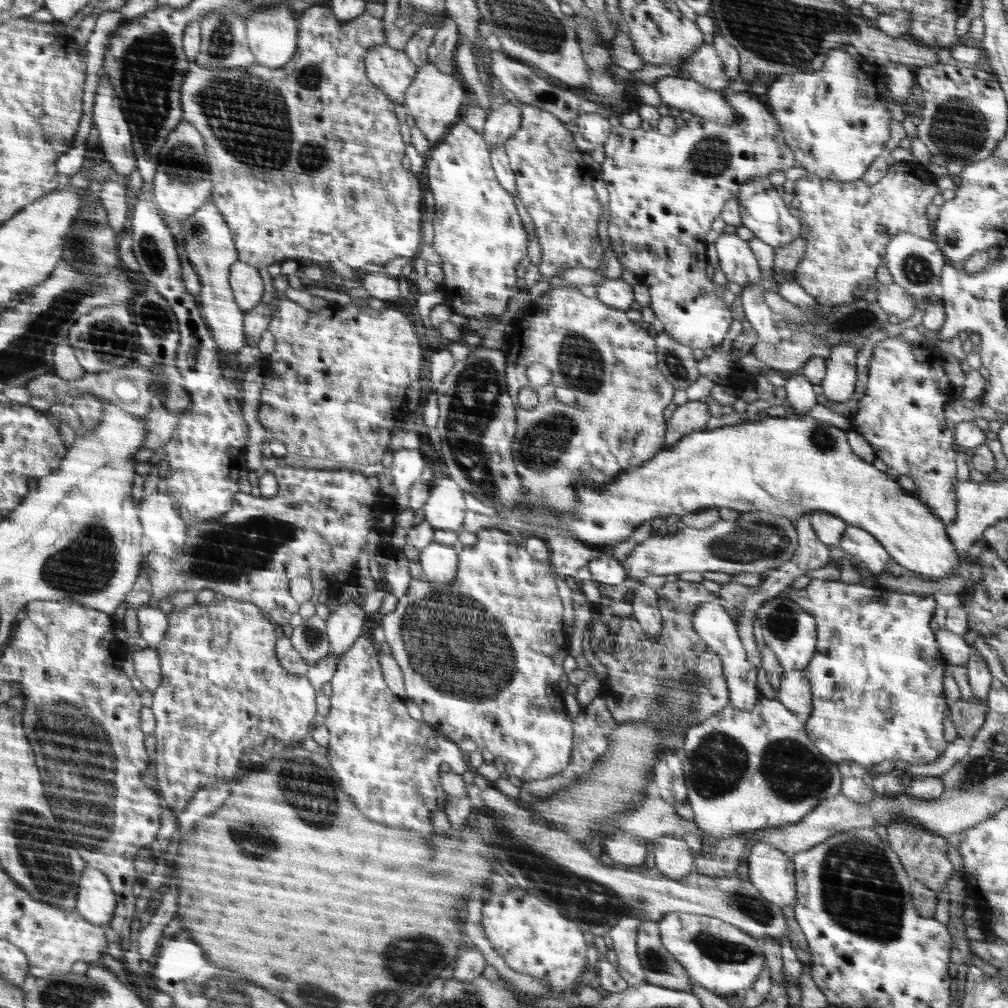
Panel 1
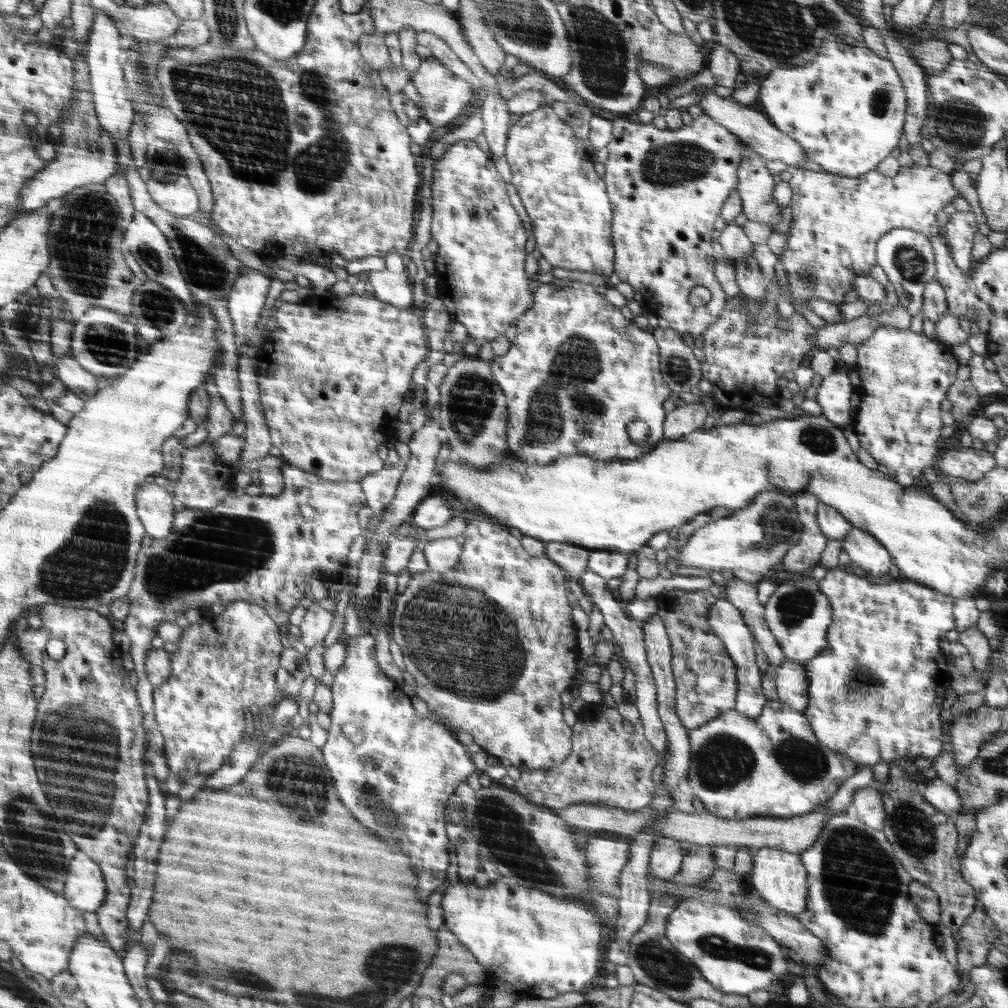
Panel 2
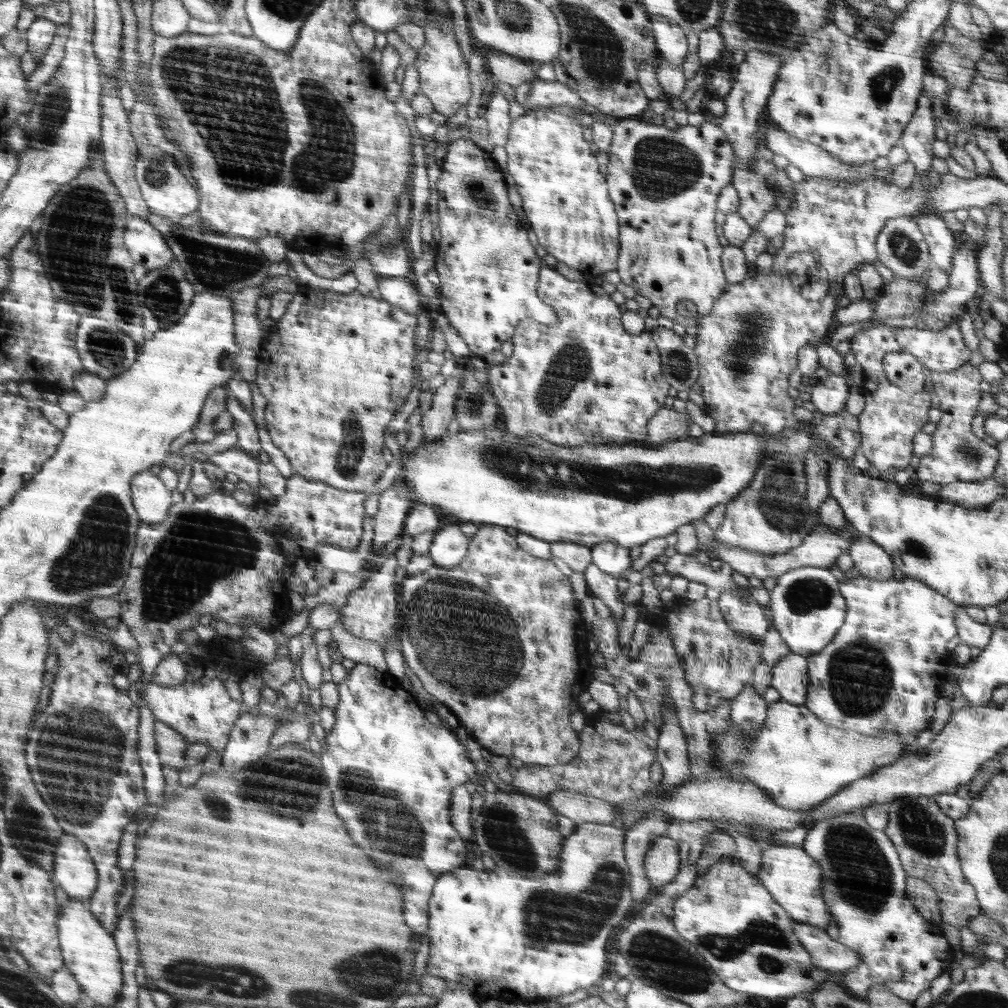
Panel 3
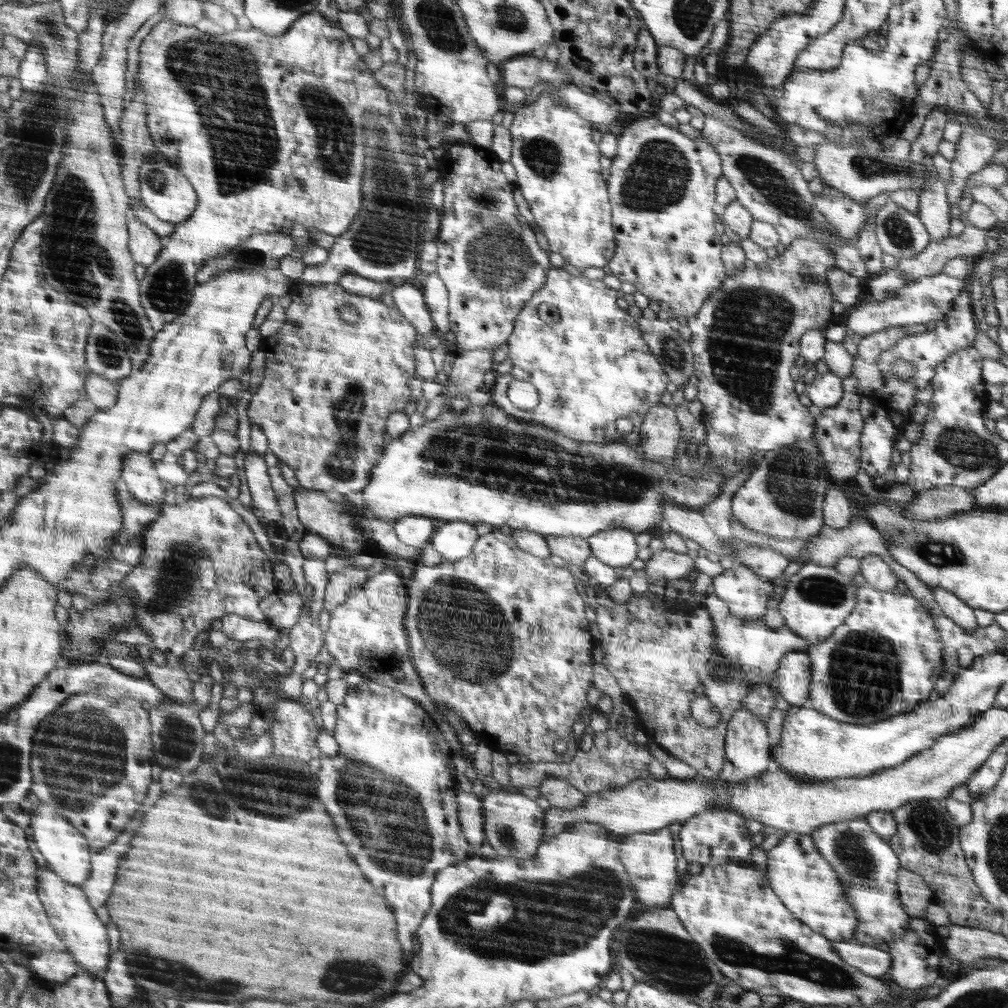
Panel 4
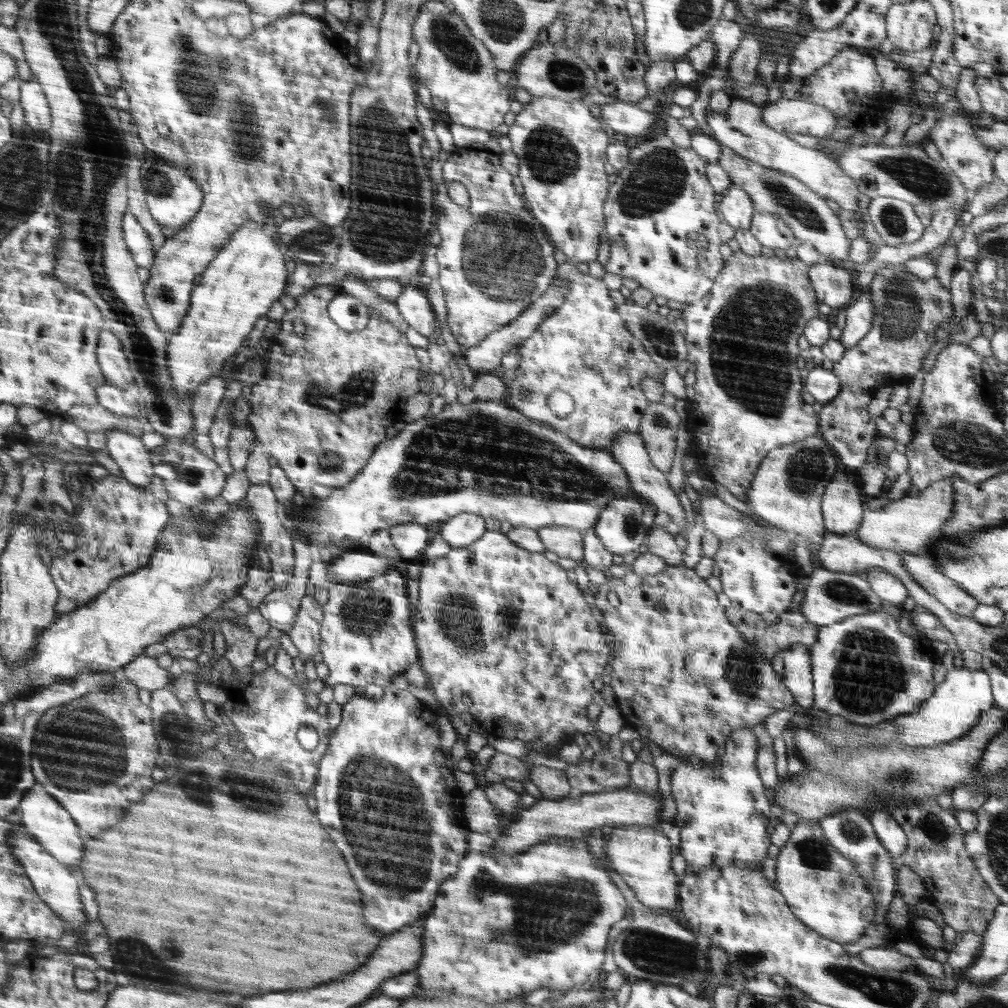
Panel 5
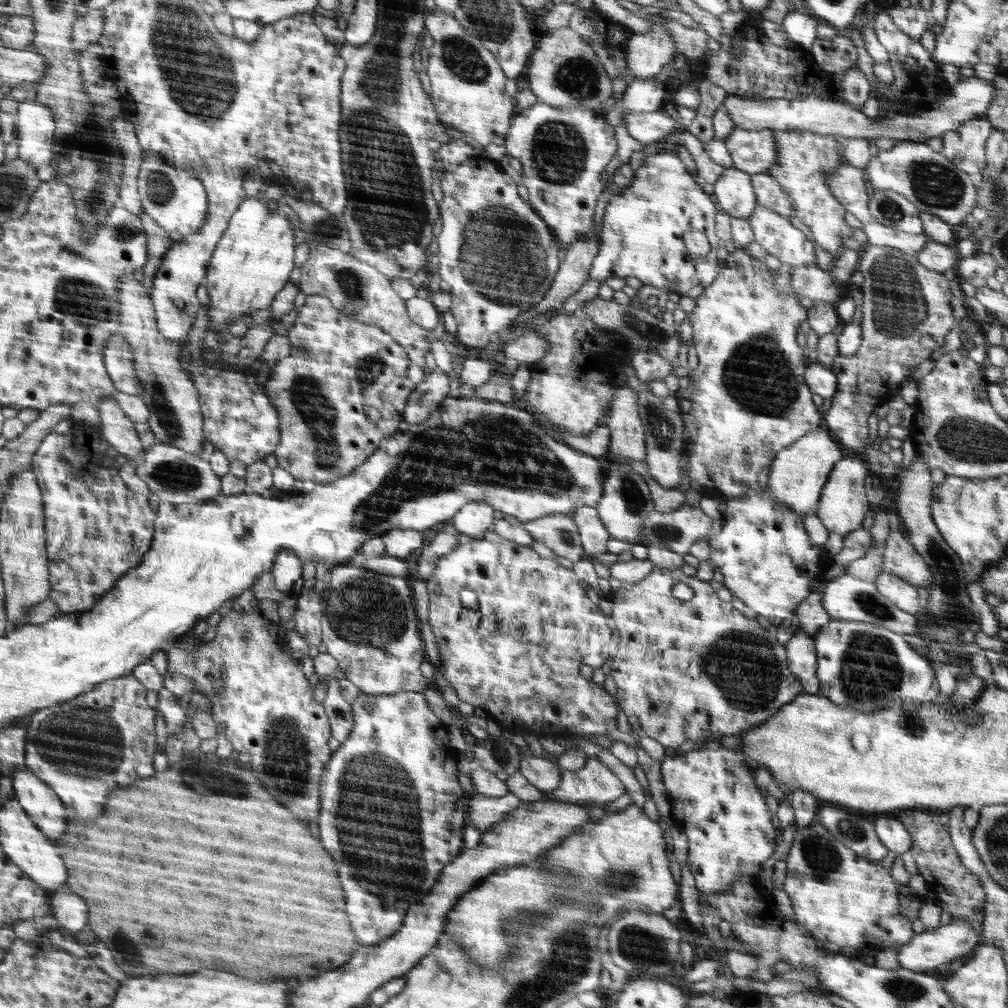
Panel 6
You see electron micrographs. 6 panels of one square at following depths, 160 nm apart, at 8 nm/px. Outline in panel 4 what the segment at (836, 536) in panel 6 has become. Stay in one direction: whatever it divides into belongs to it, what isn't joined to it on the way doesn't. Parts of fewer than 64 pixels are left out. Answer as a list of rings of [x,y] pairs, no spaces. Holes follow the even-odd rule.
[[[831,485],[824,500],[823,521],[825,524],[835,529],[844,529],[845,526],[850,525],[852,516],[855,516],[850,504],[852,502],[844,494],[844,489],[841,490],[839,485]]]

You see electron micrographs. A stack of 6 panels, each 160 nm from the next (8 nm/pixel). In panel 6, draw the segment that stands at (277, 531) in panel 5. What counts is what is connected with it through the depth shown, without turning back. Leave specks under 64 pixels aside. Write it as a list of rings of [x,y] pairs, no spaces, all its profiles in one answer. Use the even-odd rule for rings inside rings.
[[[282,551],[271,570],[274,586],[280,592],[293,592],[301,583],[303,564],[294,552]]]

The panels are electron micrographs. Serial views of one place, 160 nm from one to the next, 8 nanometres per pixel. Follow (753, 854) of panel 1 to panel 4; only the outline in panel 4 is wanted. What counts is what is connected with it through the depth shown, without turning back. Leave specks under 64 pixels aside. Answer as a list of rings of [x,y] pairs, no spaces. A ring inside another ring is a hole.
[[[790,832],[767,852],[767,869],[772,889],[796,918],[832,941],[851,941],[857,928],[857,914],[849,904],[848,892],[840,886],[838,875],[817,849],[813,836]]]

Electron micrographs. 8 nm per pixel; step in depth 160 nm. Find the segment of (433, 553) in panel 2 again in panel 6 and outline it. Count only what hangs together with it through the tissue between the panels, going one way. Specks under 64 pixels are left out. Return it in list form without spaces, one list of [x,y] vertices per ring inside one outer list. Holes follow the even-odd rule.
[[[472,501],[453,517],[450,523],[462,534],[480,538],[486,531],[491,530],[494,519],[494,509],[485,502]]]

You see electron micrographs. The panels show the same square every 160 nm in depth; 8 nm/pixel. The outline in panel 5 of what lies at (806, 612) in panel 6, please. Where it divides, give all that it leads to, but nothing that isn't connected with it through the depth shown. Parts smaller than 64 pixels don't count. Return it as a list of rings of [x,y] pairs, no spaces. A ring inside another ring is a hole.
[[[735,604],[725,608],[726,619],[730,621],[732,626],[736,627],[738,633],[743,636],[743,639],[754,648],[759,650],[759,653],[765,658],[774,658],[774,654],[777,651],[784,651],[790,648],[793,644],[805,644],[806,646],[812,646],[816,642],[819,635],[820,627],[810,623],[804,619],[800,607],[790,613],[779,614],[777,622],[772,625],[766,624],[760,615],[739,608]]]

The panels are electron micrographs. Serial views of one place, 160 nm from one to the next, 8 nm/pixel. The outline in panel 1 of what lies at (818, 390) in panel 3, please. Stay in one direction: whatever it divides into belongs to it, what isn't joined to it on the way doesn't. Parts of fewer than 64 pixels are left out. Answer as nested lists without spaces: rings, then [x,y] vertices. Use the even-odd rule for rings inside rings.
[[[850,344],[835,346],[825,360],[825,377],[819,383],[824,396],[832,402],[850,400],[856,384],[857,348]]]

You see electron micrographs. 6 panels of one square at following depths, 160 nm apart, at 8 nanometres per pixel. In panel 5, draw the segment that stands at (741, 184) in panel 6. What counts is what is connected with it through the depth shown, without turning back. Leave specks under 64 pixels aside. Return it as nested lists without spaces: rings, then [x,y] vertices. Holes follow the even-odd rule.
[[[733,183],[720,196],[719,210],[722,212],[723,221],[735,230],[749,230],[754,214],[756,214],[748,193]]]

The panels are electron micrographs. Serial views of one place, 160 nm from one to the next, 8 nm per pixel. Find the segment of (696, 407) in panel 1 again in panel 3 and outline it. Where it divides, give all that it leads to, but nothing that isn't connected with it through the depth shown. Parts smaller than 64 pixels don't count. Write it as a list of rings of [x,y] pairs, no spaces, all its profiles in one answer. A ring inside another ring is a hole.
[[[673,408],[659,410],[649,421],[650,445],[658,446],[688,436],[688,425],[692,422],[686,411],[675,411]]]

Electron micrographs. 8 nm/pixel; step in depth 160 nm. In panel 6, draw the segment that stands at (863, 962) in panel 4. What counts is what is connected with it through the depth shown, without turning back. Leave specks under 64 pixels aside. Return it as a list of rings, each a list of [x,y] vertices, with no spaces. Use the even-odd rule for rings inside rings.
[[[958,918],[949,925],[938,927],[933,931],[916,933],[912,941],[908,941],[898,952],[897,961],[902,968],[922,973],[936,969],[946,962],[958,963],[959,958],[971,952],[981,943],[979,934],[965,918]]]

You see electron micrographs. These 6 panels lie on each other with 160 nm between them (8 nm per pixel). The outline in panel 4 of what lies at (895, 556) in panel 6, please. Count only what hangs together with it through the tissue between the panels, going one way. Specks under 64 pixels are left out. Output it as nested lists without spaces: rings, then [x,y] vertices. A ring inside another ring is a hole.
[[[932,587],[933,597],[942,610],[942,613],[964,631],[976,631],[978,624],[974,615],[974,609],[969,608],[965,602],[956,595],[940,587]]]

